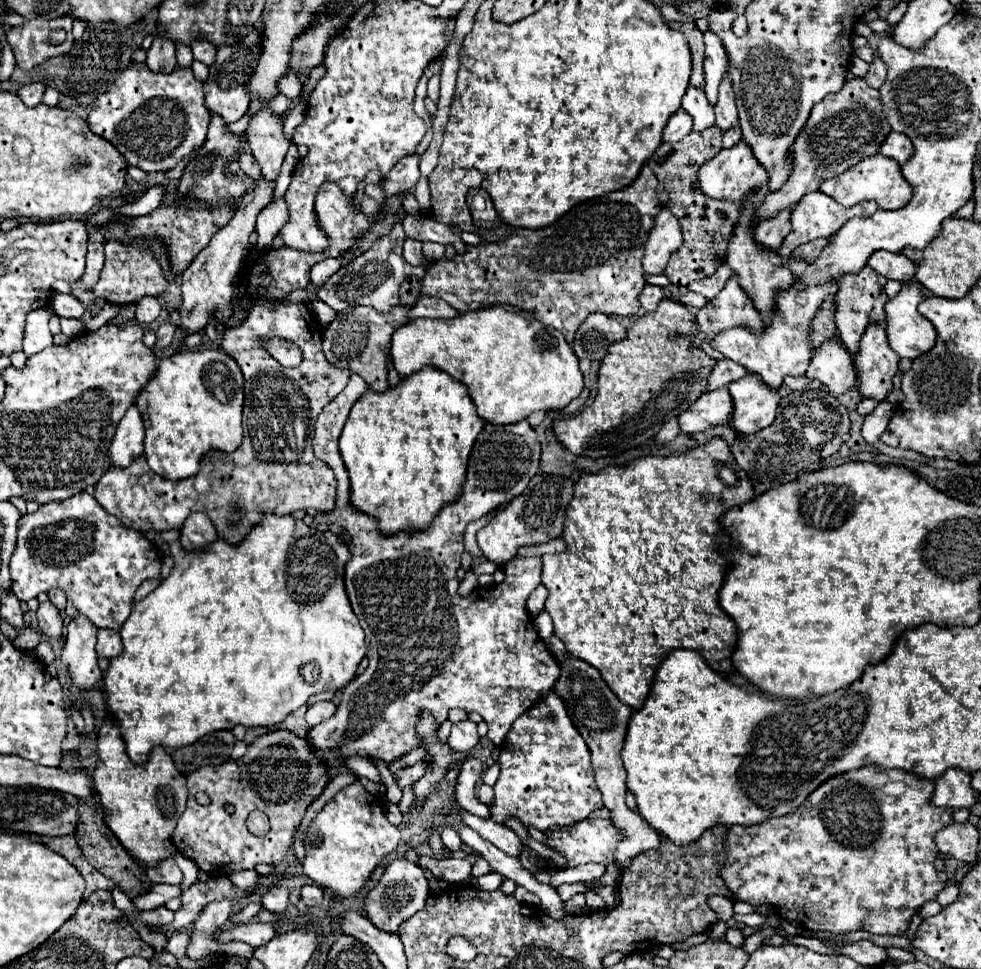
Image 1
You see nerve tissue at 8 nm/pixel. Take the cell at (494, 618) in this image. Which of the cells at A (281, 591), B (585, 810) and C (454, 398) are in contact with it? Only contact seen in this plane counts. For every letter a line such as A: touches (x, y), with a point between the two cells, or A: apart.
A: touches (350, 602)
B: touches (523, 713)
C: touches (373, 515)

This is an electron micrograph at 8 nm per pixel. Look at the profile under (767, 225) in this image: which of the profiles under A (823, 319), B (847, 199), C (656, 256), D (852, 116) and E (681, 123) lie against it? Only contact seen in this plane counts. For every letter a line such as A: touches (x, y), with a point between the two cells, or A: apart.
A: apart
B: apart
C: apart
D: touches (776, 212)
E: apart

